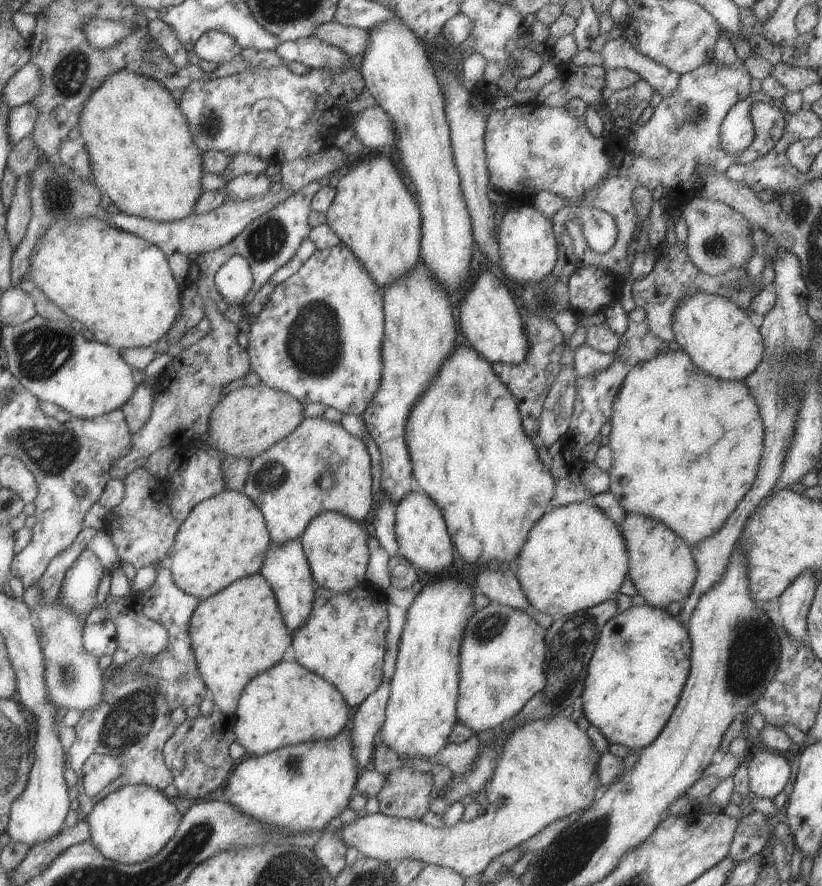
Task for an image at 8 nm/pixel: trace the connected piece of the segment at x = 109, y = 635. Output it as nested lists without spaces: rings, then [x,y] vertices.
[[[106,618],[93,625],[87,624],[83,628],[83,646],[86,652],[98,658],[107,654],[113,656],[119,647],[116,633],[116,625]]]

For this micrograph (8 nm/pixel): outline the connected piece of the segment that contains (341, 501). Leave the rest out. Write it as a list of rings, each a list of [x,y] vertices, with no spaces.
[[[304,417],[302,422],[283,439],[280,439],[276,444],[273,444],[270,449],[261,452],[257,457],[252,460],[250,472],[246,479],[246,484],[243,488],[243,493],[248,496],[249,499],[254,501],[254,504],[262,511],[265,516],[266,526],[268,527],[269,535],[274,543],[282,544],[289,540],[300,538],[304,529],[308,526],[308,523],[316,515],[326,511],[341,512],[343,515],[350,516],[355,521],[364,520],[373,506],[373,494],[372,494],[372,461],[370,461],[370,454],[366,449],[366,444],[361,438],[350,434],[343,426],[342,423],[332,422],[325,418],[318,417]]]

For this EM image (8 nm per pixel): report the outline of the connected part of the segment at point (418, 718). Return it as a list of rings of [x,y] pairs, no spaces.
[[[435,578],[428,582],[416,595],[408,609],[406,622],[402,629],[395,673],[391,680],[391,689],[385,723],[378,740],[382,740],[395,753],[409,754],[410,757],[426,756],[433,761],[444,748],[458,721],[457,700],[459,695],[460,647],[468,621],[478,610],[474,607],[474,590],[462,578]]]

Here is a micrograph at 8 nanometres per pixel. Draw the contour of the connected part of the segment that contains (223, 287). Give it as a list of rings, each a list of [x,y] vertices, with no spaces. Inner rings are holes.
[[[240,255],[230,257],[217,270],[215,283],[223,302],[245,305],[245,296],[253,285],[253,272],[249,262]]]

